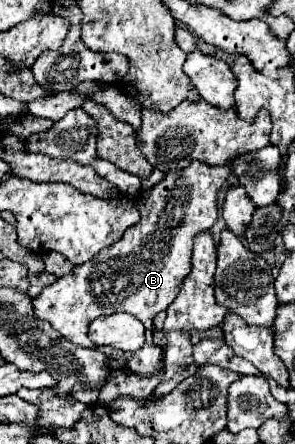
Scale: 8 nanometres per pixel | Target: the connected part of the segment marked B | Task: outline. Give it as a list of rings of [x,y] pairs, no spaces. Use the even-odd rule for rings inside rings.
[[[191,161],[185,169],[167,171],[153,189],[141,193],[137,203],[141,223],[129,227],[117,243],[101,249],[89,263],[75,265],[71,273],[59,277],[53,285],[47,285],[37,297],[33,297],[35,317],[47,321],[67,341],[81,347],[95,347],[137,375],[151,377],[161,371],[163,353],[151,341],[153,317],[175,299],[181,279],[189,273],[193,237],[211,229],[215,223],[219,213],[217,195],[229,175],[229,165],[207,165],[201,161]],[[119,311],[135,315],[147,329],[147,345],[137,353],[97,347],[91,339],[87,339],[87,329],[93,319]]]

